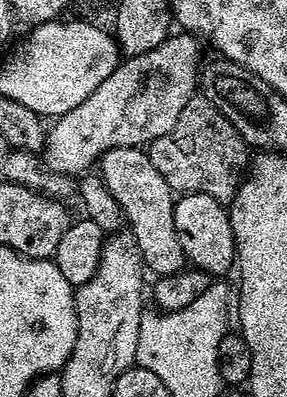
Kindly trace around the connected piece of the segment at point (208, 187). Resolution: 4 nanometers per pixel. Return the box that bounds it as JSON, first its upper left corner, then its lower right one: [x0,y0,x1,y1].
[146,94,250,202]

